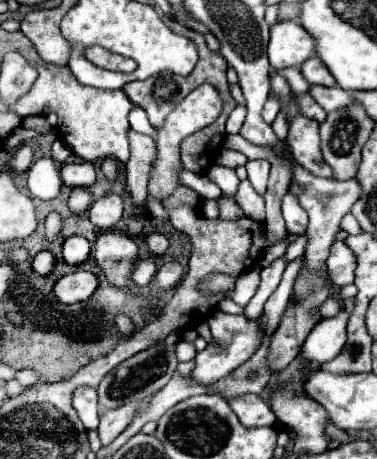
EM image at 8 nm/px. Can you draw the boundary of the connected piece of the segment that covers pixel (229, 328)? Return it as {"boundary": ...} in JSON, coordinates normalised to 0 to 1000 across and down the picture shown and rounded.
{"boundary":[[[568,678],[552,691],[552,708],[562,721],[562,734],[578,739],[578,756],[552,752],[546,765],[520,769],[515,778],[515,804],[509,804],[509,826],[520,834],[536,839],[557,839],[589,821],[599,821],[605,813],[615,813],[631,795],[642,795],[647,786],[663,782],[663,773],[684,760],[690,739],[695,739],[695,721],[690,721],[690,695],[679,699],[658,699],[647,686],[605,686],[589,678]]]}

